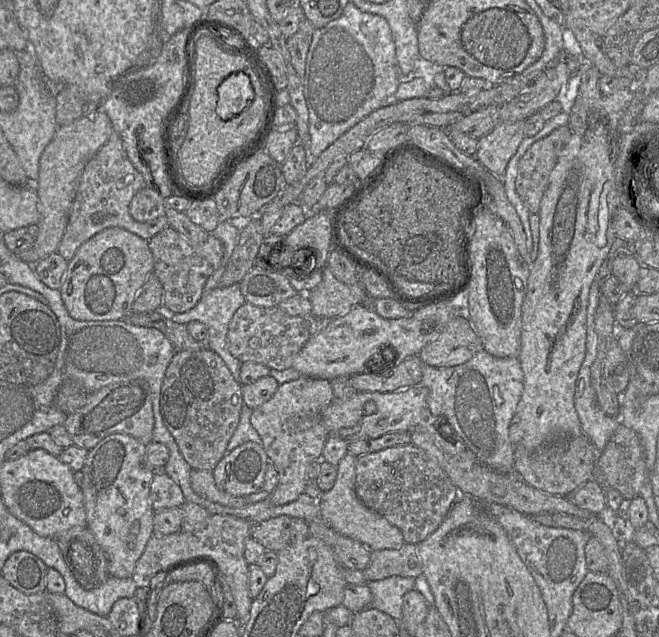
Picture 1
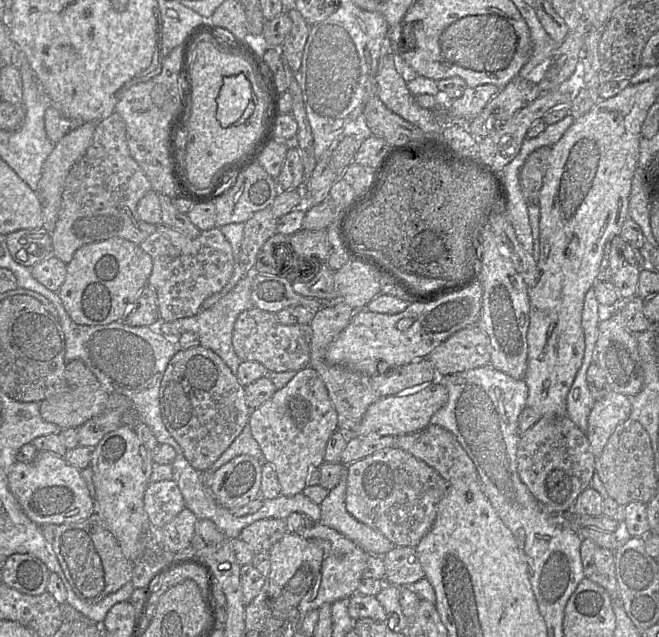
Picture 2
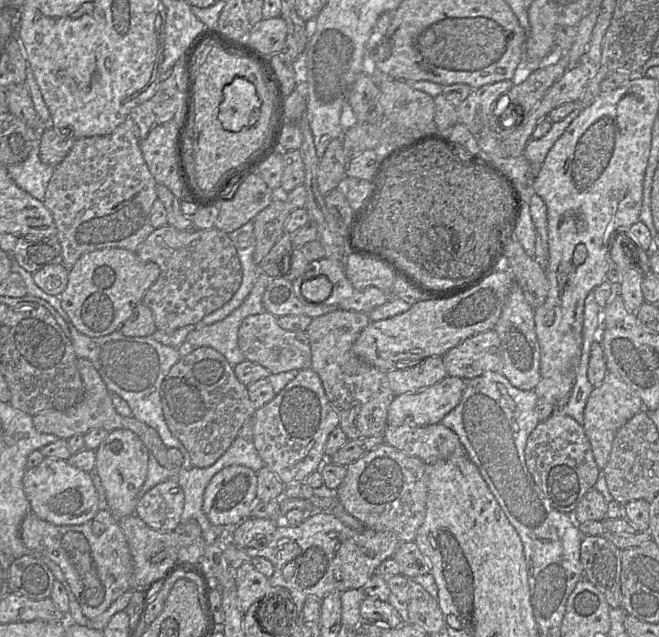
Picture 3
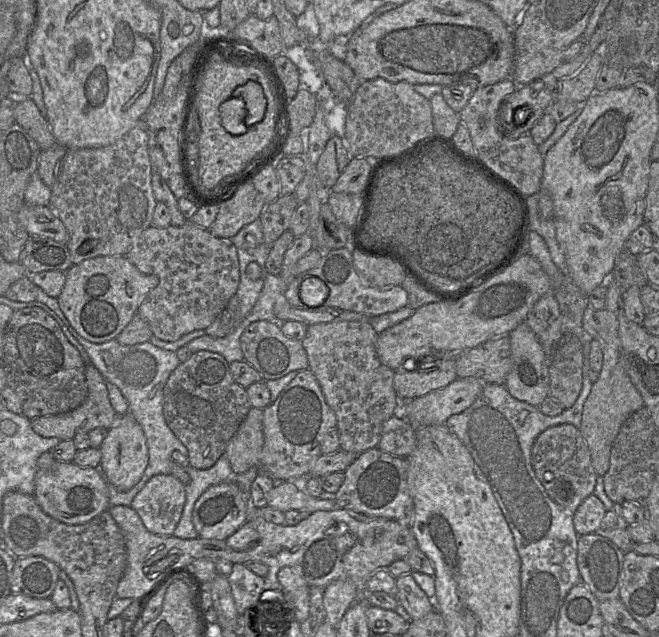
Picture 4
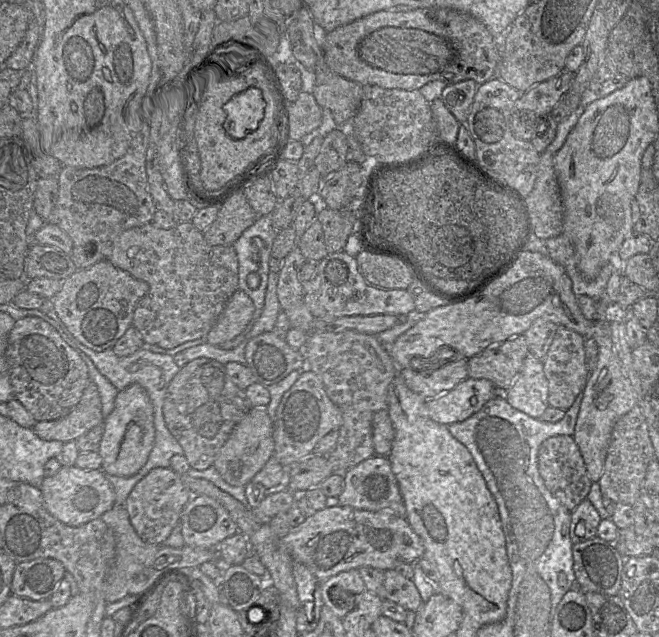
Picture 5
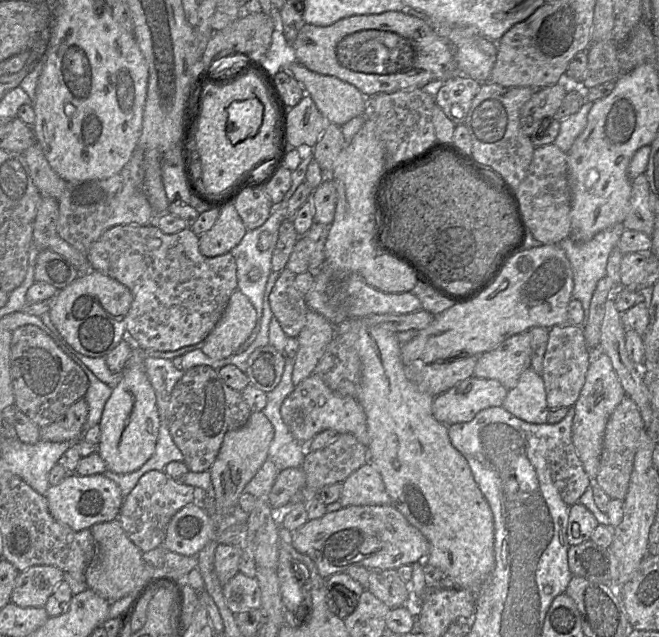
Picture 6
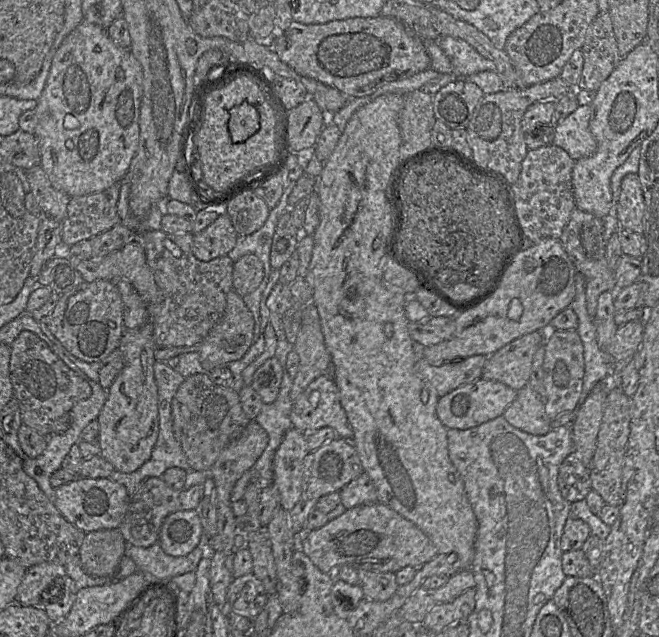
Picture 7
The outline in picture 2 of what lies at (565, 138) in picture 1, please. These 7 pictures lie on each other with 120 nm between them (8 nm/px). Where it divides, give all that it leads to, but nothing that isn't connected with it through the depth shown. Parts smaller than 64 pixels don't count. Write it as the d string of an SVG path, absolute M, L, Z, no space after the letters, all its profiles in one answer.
M544 146L532 152L526 159L519 173L519 183L528 204L537 204L543 178L547 168L547 160L551 147Z

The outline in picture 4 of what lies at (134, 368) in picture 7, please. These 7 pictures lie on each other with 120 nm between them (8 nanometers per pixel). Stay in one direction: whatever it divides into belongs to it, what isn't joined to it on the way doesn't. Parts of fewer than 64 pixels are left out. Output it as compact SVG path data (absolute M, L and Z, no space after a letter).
M129 412L120 416L108 429L99 450L101 452L100 470L105 479L117 490L127 491L140 481L148 464L148 449L141 426Z

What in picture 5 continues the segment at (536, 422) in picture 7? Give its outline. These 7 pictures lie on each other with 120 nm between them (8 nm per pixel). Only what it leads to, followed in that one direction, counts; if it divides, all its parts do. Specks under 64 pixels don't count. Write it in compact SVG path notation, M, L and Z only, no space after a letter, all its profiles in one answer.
M528 352L517 378L504 397L514 409L540 419L549 407L543 362Z

